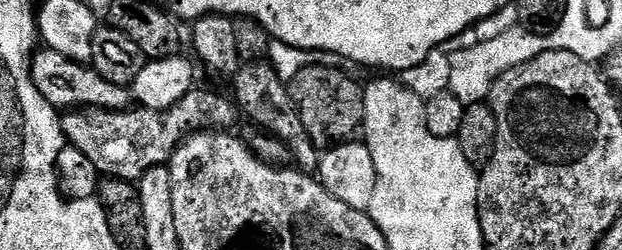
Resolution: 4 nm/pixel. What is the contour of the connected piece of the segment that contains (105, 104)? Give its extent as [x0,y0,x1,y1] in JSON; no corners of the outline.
[29,48,132,110]

